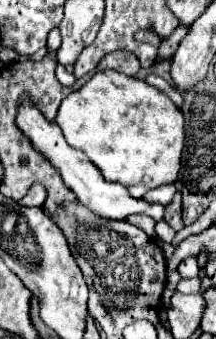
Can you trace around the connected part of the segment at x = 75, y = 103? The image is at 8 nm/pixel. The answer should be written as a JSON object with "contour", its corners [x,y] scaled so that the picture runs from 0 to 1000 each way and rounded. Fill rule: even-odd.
{"contour":[[[463,209],[444,215],[407,245],[389,245],[361,268],[333,268],[278,310],[269,322],[269,339],[259,339],[259,363],[287,375],[287,392],[315,416],[324,434],[343,440],[370,440],[398,451],[398,463],[463,499],[472,522],[491,534],[537,534],[537,540],[565,540],[602,575],[620,581],[667,581],[676,563],[694,558],[722,558],[722,552],[750,552],[750,546],[778,546],[778,540],[806,540],[824,528],[824,504],[833,504],[833,457],[843,457],[843,434],[852,434],[852,345],[843,345],[843,327],[741,268],[722,268],[713,257],[694,257],[676,239],[657,233],[630,233],[630,227],[593,227],[574,215],[546,215],[546,209]]]}

